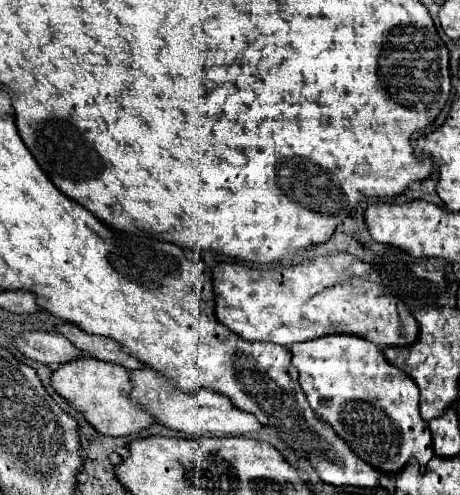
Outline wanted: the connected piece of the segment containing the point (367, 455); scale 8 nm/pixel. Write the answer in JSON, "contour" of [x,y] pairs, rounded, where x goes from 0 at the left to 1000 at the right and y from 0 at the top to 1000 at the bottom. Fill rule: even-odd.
{"contour":[[[720,677],[720,681],[693,681],[685,689],[659,689],[659,693],[641,693],[628,701],[637,713],[637,741],[650,749],[650,774],[667,798],[667,810],[676,818],[676,826],[685,826],[685,834],[693,834],[693,842],[702,842],[702,851],[711,851],[728,875],[737,875],[737,883],[746,883],[754,891],[754,899],[763,899],[763,907],[772,915],[780,915],[780,923],[789,923],[798,935],[815,939],[824,952],[833,956],[867,956],[889,927],[907,927],[911,939],[928,939],[928,931],[941,923],[941,899],[937,899],[937,875],[928,855],[915,846],[911,838],[911,786],[902,778],[902,770],[893,770],[893,762],[880,762],[880,754],[867,741],[854,741],[841,733],[841,725],[833,721],[833,705],[807,697],[807,689],[789,689],[785,681],[754,681],[754,677]]]}

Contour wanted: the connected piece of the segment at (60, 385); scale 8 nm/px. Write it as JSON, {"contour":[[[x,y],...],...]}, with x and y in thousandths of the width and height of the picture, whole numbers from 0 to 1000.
{"contour":[[[167,721],[150,733],[128,737],[115,758],[111,758],[111,782],[163,826],[172,830],[198,863],[207,863],[220,879],[289,879],[302,875],[307,867],[320,867],[328,855],[328,838],[311,826],[302,826],[285,802],[285,770],[276,745],[215,729],[215,725],[189,725],[189,721]]]}

